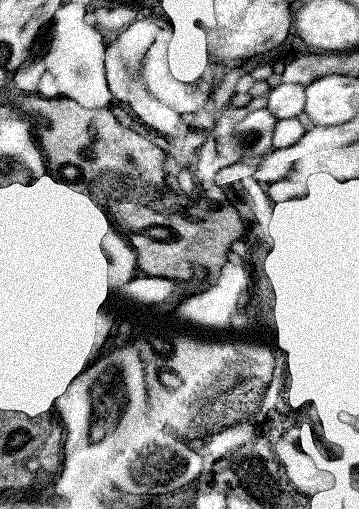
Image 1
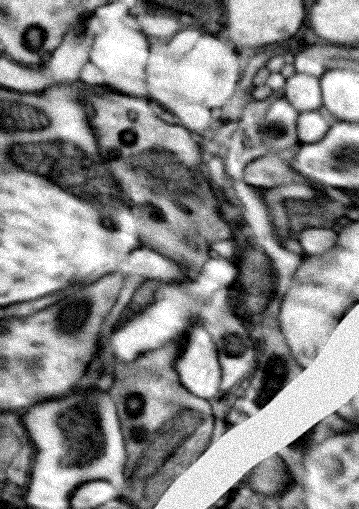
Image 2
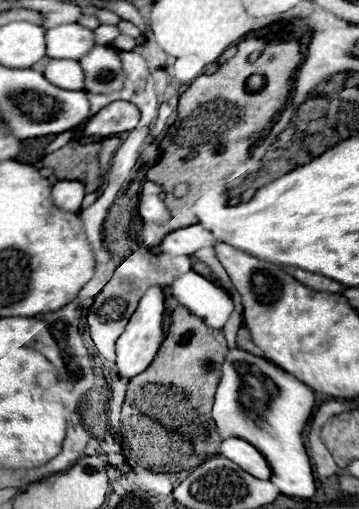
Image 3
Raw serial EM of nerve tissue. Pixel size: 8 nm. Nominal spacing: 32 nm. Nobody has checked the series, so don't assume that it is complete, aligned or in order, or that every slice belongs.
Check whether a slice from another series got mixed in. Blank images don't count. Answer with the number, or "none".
none

